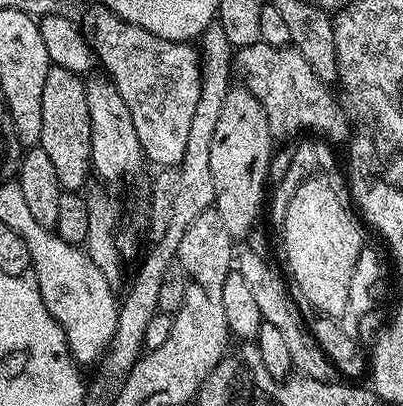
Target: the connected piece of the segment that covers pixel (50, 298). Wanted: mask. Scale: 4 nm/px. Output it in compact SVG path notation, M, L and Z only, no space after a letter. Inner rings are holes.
M60 238L57 244L39 244L29 247L31 257L30 273L39 286L45 308L59 322L65 332L71 357L80 367L98 363L110 346L117 328L117 294L111 291L112 283L102 274L78 246L71 246Z

